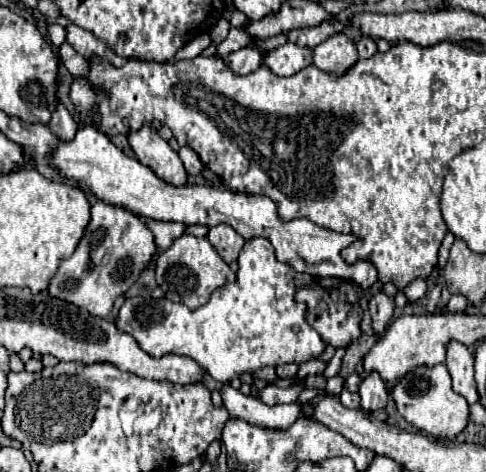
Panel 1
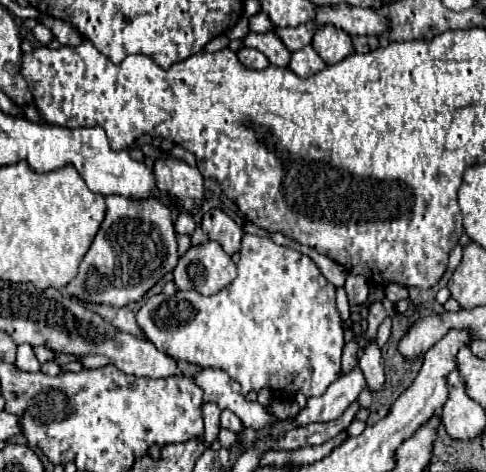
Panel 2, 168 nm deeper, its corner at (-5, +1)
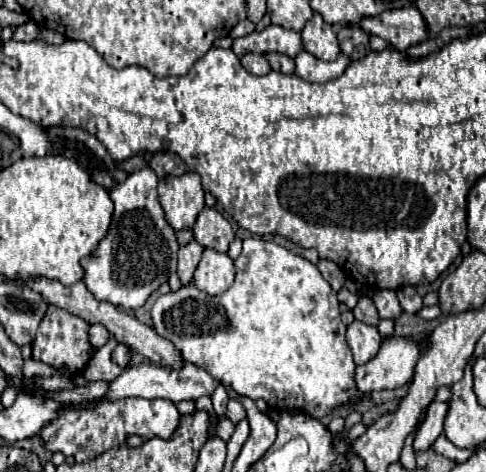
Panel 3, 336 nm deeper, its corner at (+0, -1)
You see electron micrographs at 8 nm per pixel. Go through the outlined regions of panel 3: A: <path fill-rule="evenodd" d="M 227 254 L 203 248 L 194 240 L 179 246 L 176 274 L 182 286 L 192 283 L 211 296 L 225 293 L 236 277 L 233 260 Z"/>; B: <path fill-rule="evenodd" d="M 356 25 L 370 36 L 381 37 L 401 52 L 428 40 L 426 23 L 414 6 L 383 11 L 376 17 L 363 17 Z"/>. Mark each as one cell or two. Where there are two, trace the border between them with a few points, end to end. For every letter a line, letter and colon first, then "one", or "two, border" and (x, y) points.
A: two, border (204, 248), (194, 268), (191, 282)
B: one

